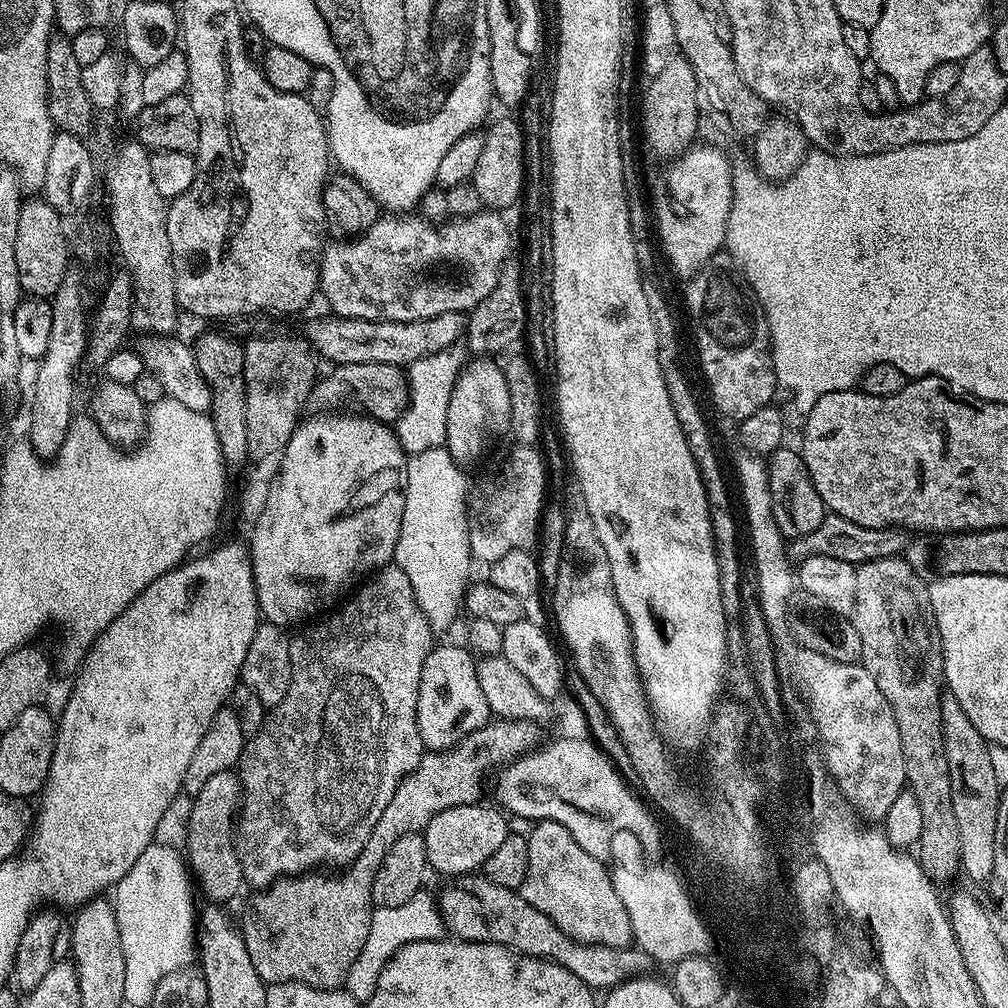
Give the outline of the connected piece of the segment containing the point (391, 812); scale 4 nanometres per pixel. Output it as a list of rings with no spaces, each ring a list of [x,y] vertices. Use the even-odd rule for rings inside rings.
[[[496,718],[483,728],[474,730],[474,734],[462,738],[453,748],[446,748],[443,752],[425,751],[420,765],[403,780],[398,790],[394,790],[394,798],[390,798],[386,810],[382,810],[378,826],[374,826],[366,846],[362,846],[358,858],[354,858],[352,864],[339,874],[328,874],[332,876],[316,876],[320,874],[315,871],[298,876],[281,876],[269,888],[253,891],[252,897],[245,902],[244,909],[240,912],[240,920],[238,916],[238,927],[240,937],[246,942],[246,950],[255,958],[257,970],[266,974],[267,979],[272,982],[293,980],[299,984],[308,984],[311,988],[341,987],[344,979],[348,977],[350,966],[354,966],[354,958],[358,958],[358,950],[362,950],[366,943],[366,934],[370,934],[374,911],[374,874],[378,874],[378,866],[382,866],[390,846],[394,846],[394,842],[398,842],[402,834],[423,833],[430,818],[434,818],[434,814],[442,814],[442,810],[477,803],[481,799],[480,783],[483,782],[484,775],[533,751],[541,743],[540,728],[539,723],[530,720]]]

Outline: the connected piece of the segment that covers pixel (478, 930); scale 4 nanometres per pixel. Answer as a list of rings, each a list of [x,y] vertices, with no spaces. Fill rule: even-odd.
[[[469,874],[459,882],[452,882],[449,888],[438,892],[438,907],[440,917],[444,919],[445,929],[457,940],[473,940],[479,944],[501,944],[513,953],[521,956],[537,956],[539,960],[552,960],[555,964],[561,964],[566,970],[574,974],[574,978],[582,978],[587,988],[593,990],[611,990],[622,982],[637,976],[649,975],[653,970],[654,961],[646,950],[629,946],[627,948],[615,948],[614,946],[602,946],[601,944],[583,944],[577,940],[571,940],[565,932],[558,930],[542,910],[534,910],[530,902],[520,897],[519,891],[506,886],[494,886],[494,882],[487,880],[483,874]]]

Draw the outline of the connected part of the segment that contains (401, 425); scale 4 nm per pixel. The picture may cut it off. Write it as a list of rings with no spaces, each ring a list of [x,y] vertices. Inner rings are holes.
[[[460,342],[450,345],[449,348],[438,354],[420,358],[418,362],[407,365],[408,405],[405,406],[403,414],[394,425],[394,431],[405,453],[411,454],[445,447],[450,398],[454,392],[456,380],[465,365],[466,348]]]

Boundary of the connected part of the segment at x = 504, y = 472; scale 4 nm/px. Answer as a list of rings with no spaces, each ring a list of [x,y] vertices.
[[[516,446],[513,452],[504,460],[501,468],[493,470],[489,476],[484,476],[480,484],[473,483],[468,498],[468,533],[470,534],[470,550],[473,561],[485,560],[485,565],[491,564],[502,554],[510,554],[510,550],[519,548],[528,550],[537,543],[540,531],[540,514],[544,510],[544,480],[546,484],[546,461],[541,449],[536,446]]]

